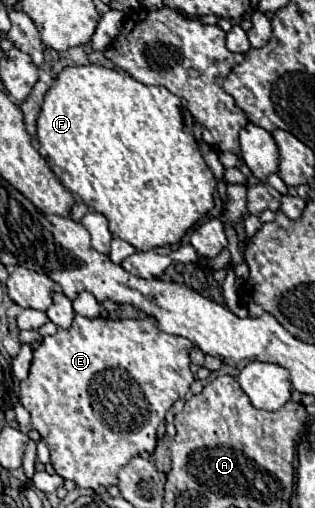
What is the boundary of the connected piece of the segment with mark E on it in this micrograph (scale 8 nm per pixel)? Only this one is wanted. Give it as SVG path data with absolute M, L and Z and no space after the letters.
M76 313L74 323L72 323L70 329L58 329L54 335L44 337L40 347L34 351L34 361L32 361L32 367L30 367L30 375L20 385L20 403L30 411L32 425L42 435L42 439L48 443L50 461L52 461L52 467L56 469L56 473L60 477L64 477L64 479L72 479L76 483L76 487L88 487L88 489L98 491L100 487L116 485L120 469L124 465L128 465L128 461L132 457L140 455L142 451L154 453L154 449L158 445L158 437L156 437L158 425L164 421L164 415L168 413L168 409L180 397L184 397L188 393L188 389L190 389L190 385L194 381L194 375L190 371L190 351L194 347L196 345L192 345L192 341L188 341L184 337L176 337L176 335L168 335L168 333L160 331L152 317L146 317L146 319L106 319L106 317L88 319L88 317L80 315L80 313Z

